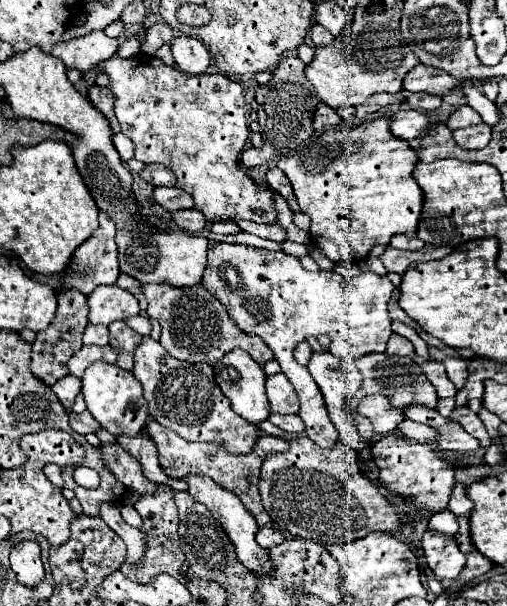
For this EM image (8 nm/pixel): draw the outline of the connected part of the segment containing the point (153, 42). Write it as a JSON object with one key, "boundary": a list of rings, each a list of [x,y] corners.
{"boundary":[[[149,27],[147,29],[147,39],[141,45],[141,51],[147,53],[147,55],[155,55],[155,51],[161,45],[171,43],[171,41],[173,41],[173,29],[171,27]]]}

